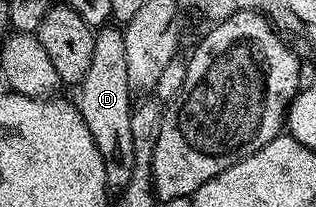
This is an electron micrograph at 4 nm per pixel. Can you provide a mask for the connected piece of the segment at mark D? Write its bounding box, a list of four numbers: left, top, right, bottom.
[78,25,134,189]

